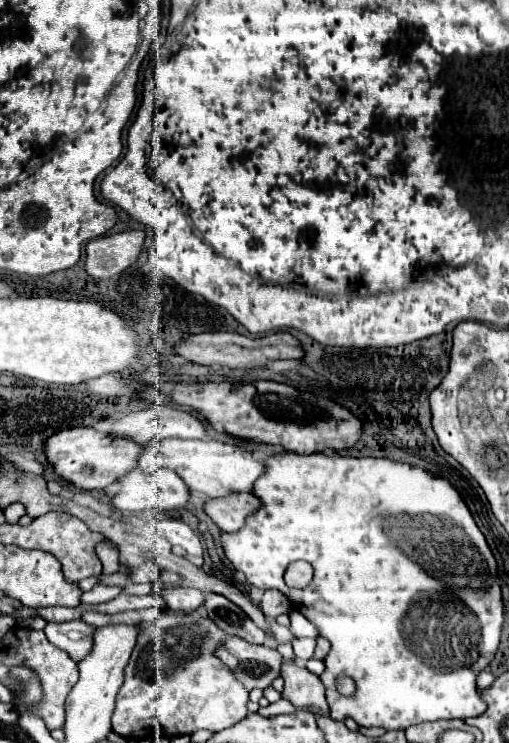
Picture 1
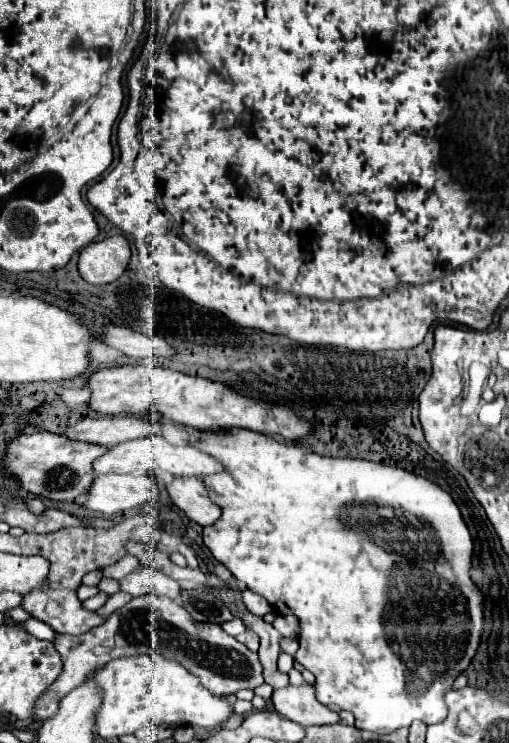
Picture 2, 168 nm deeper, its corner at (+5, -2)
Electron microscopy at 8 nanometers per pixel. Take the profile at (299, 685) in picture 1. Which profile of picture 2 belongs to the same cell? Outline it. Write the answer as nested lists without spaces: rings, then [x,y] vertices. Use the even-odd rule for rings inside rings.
[[[303,683],[299,687],[287,685],[285,689],[277,689],[277,691],[273,691],[271,701],[279,715],[283,715],[303,727],[333,725],[333,723],[341,721],[335,711],[327,709],[325,705],[321,705],[315,699],[315,687],[309,683]]]

